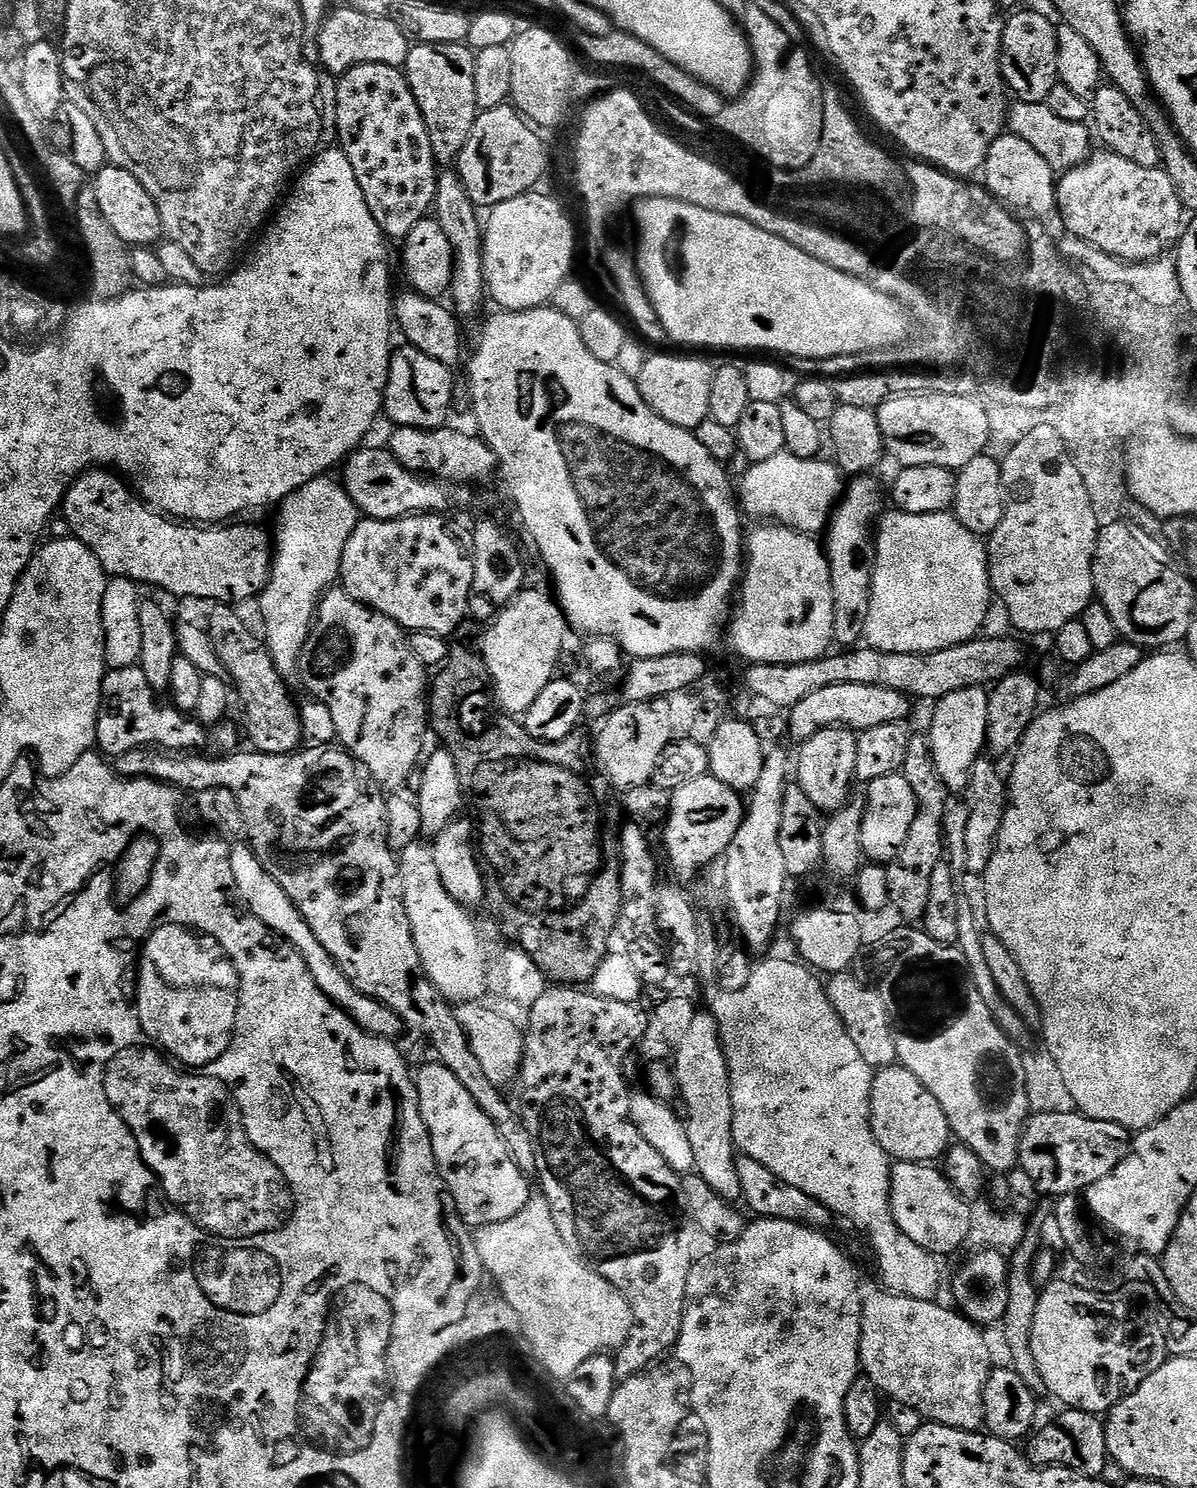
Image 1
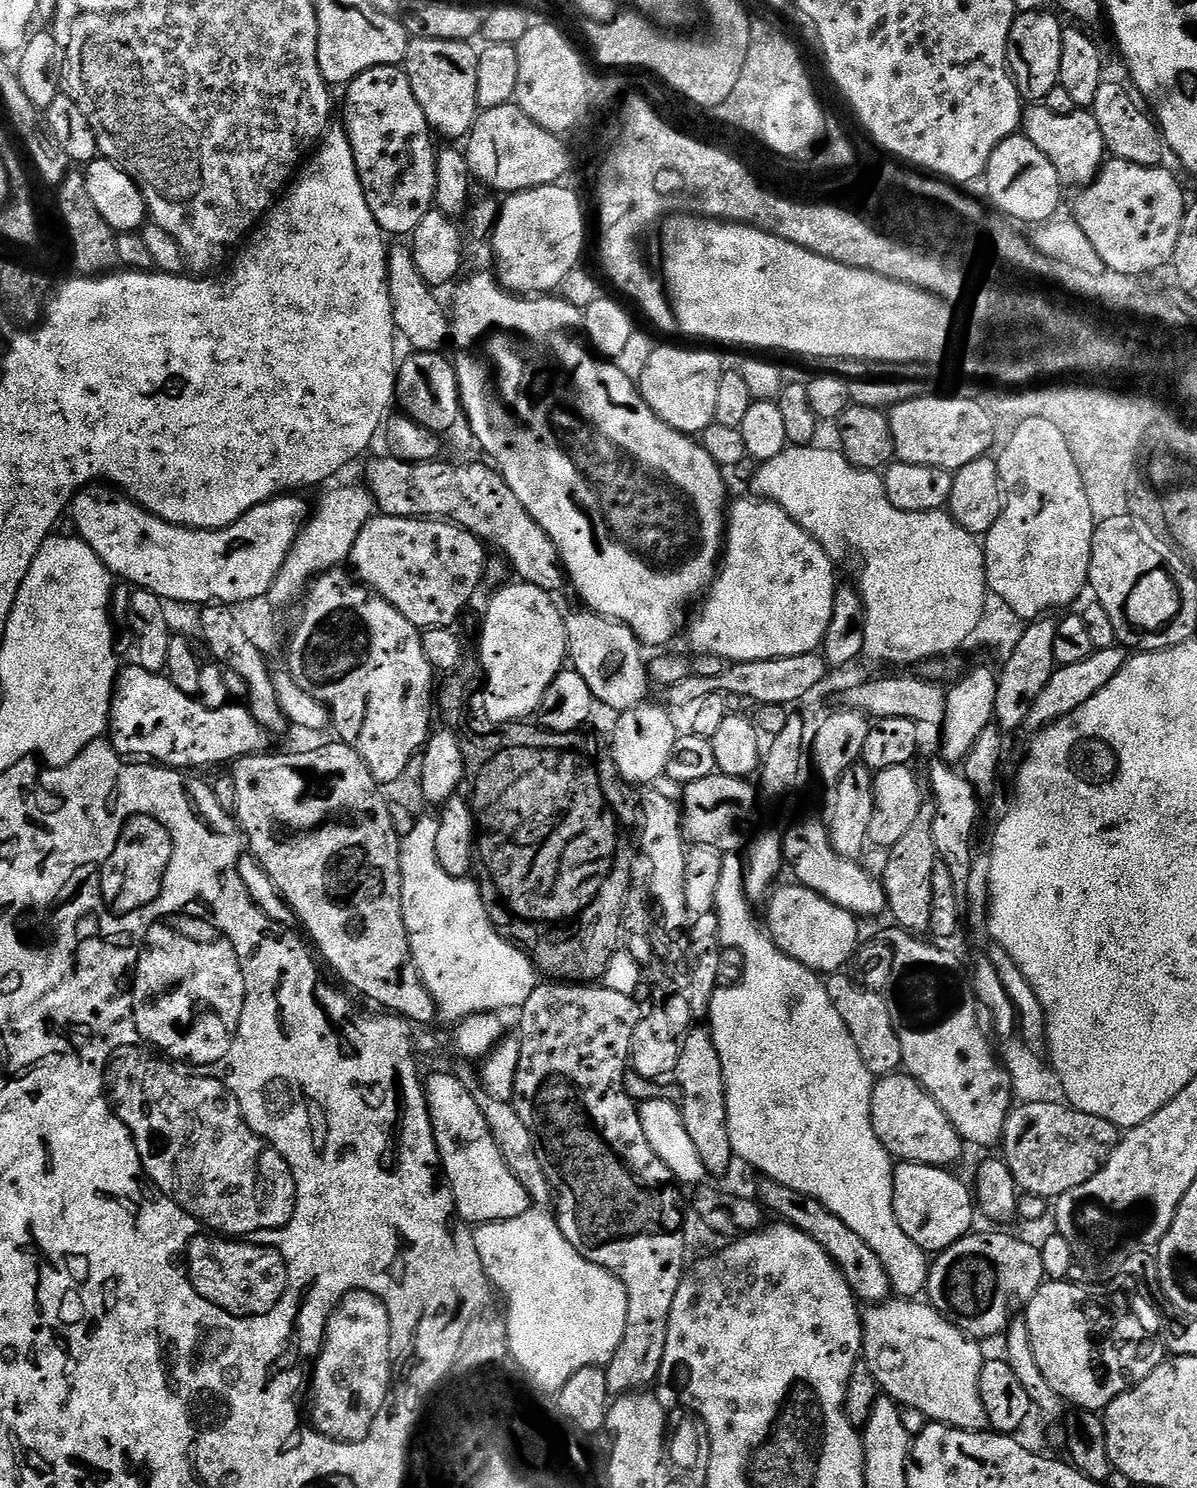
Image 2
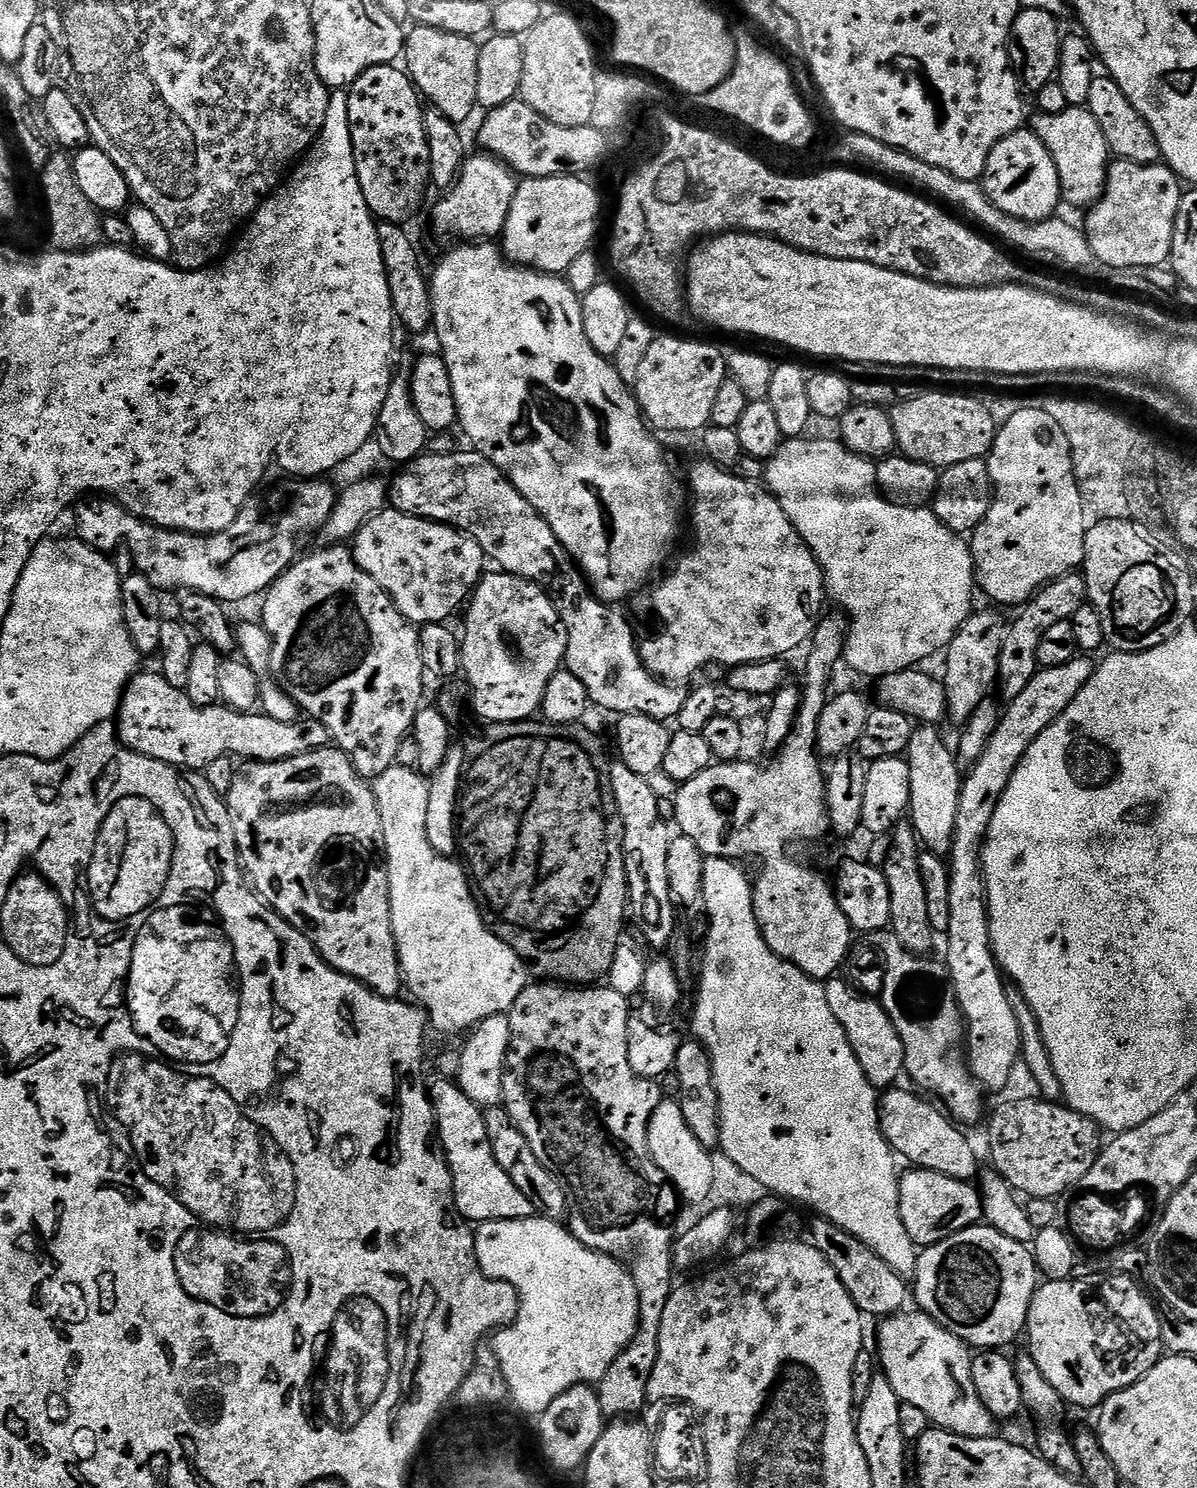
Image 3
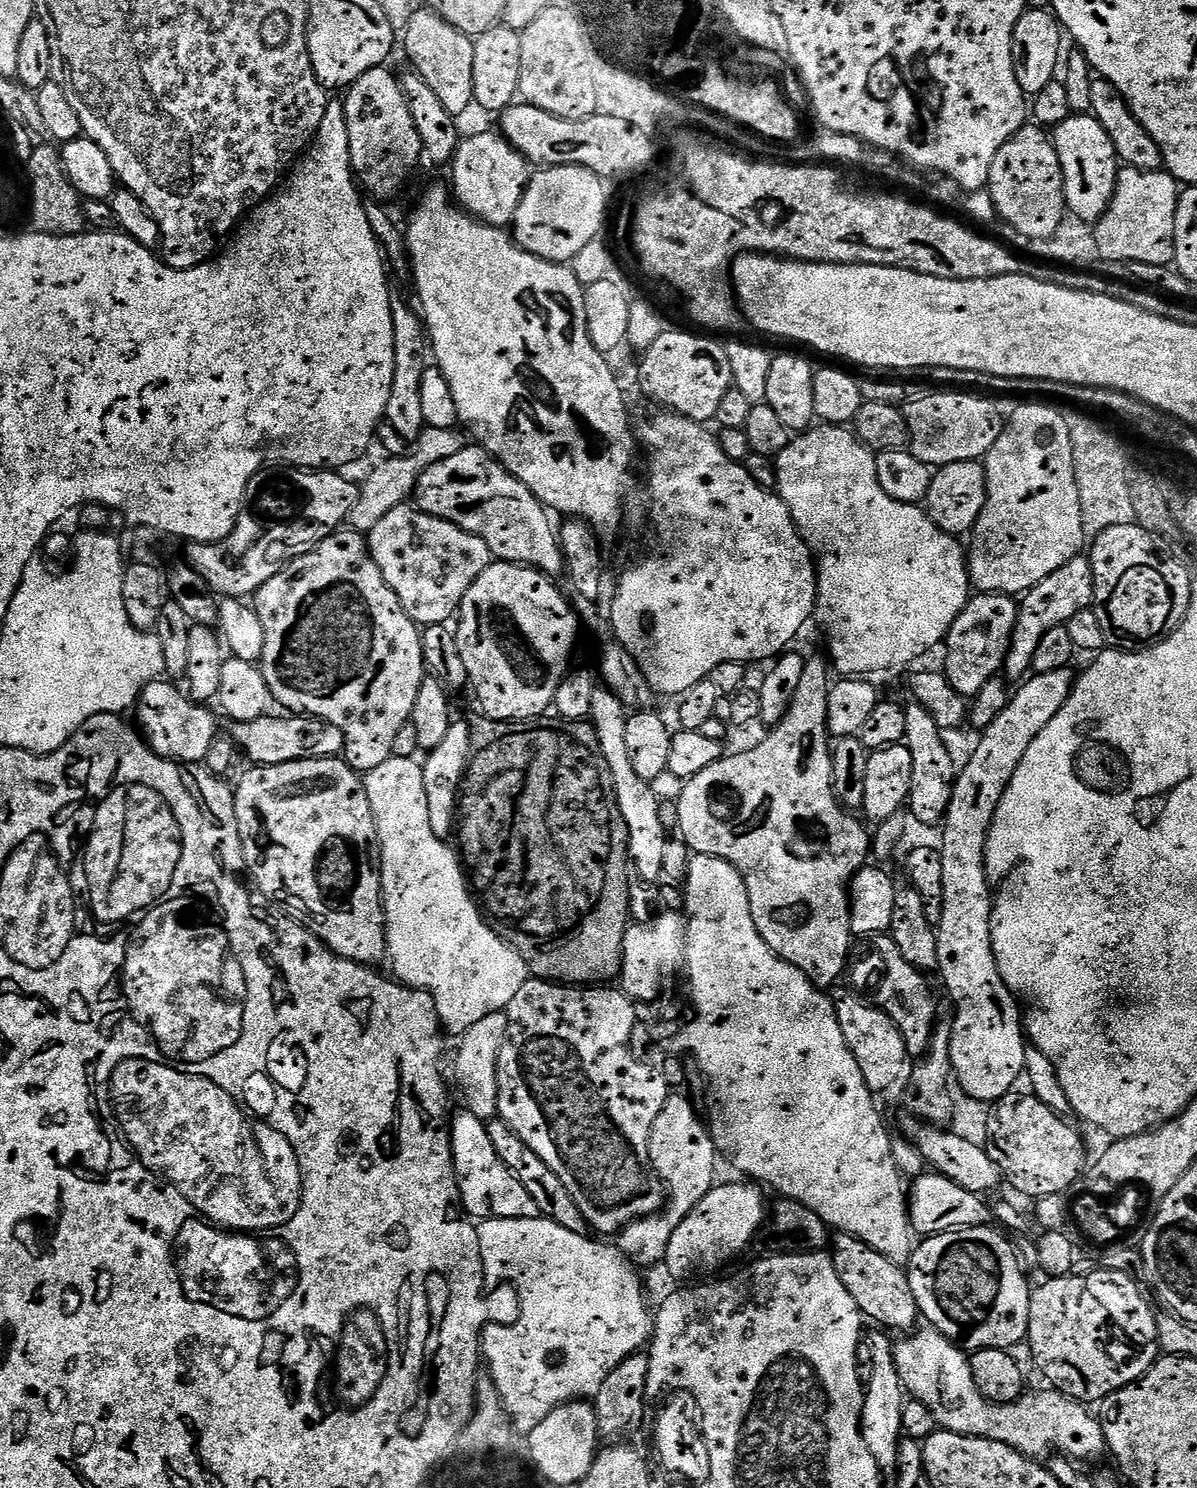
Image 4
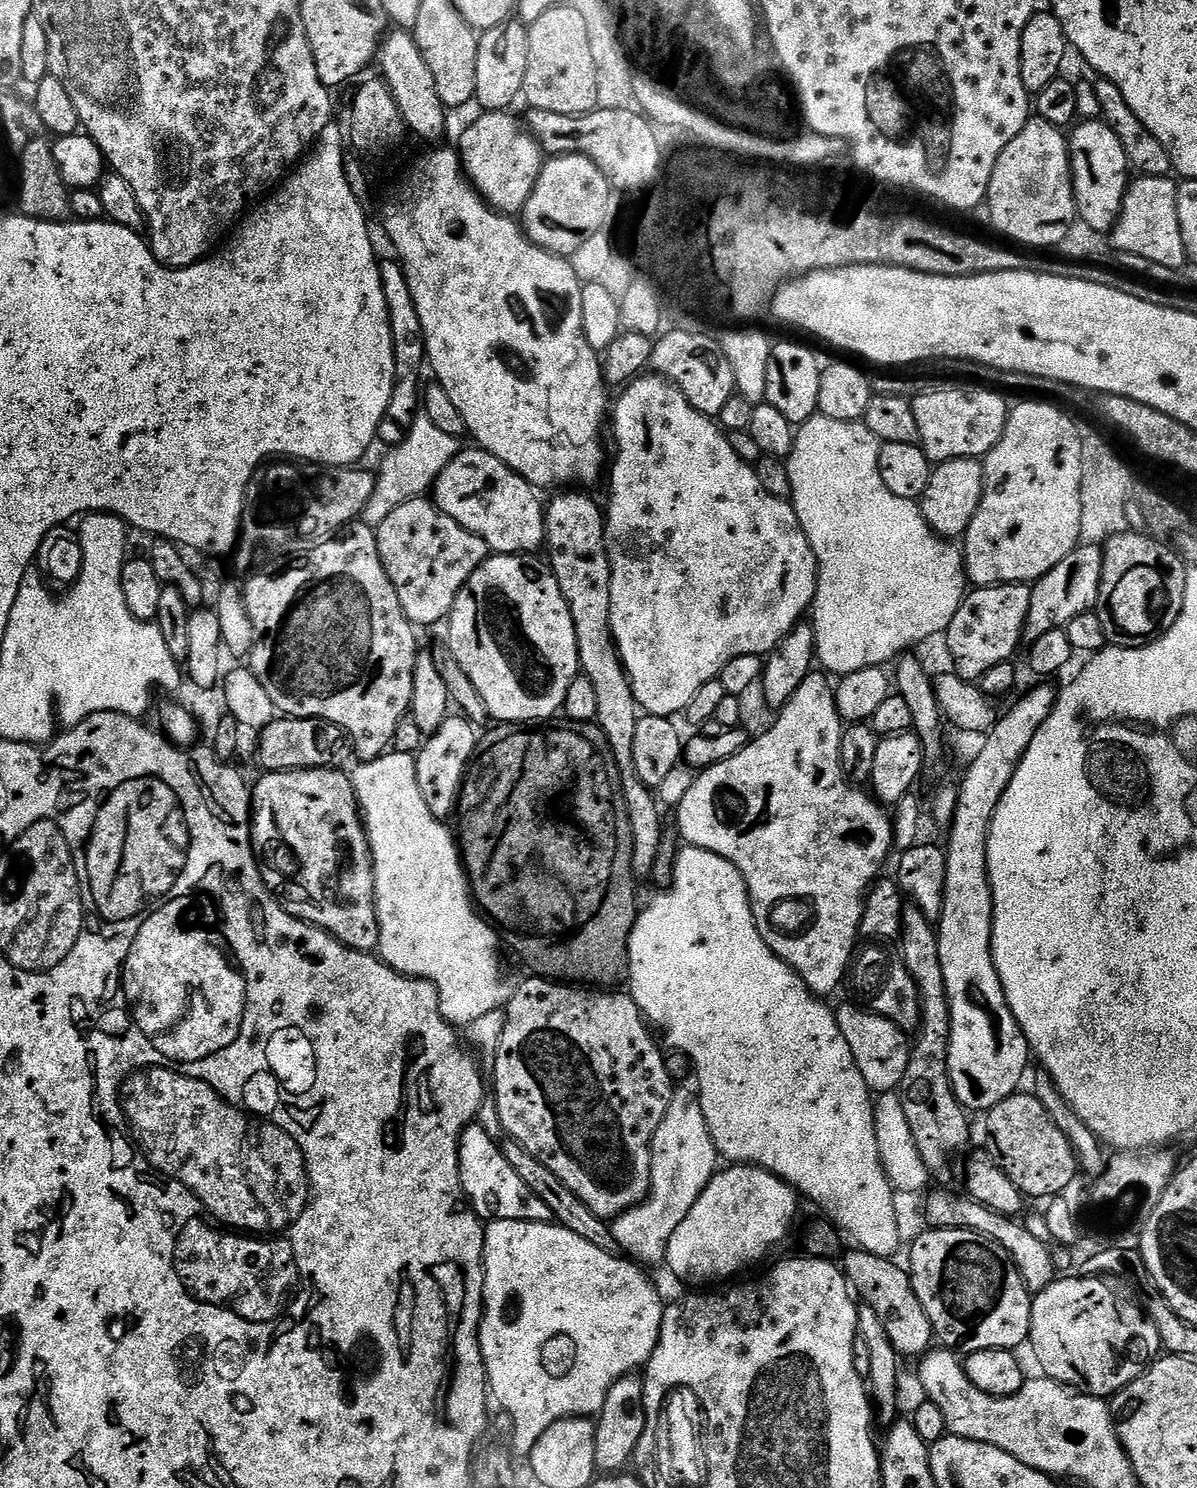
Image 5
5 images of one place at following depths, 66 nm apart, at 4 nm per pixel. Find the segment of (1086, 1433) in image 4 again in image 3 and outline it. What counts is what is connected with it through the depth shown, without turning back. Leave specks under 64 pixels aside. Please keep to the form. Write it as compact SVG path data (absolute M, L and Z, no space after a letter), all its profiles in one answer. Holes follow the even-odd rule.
M919 1310L885 1316L879 1324L875 1348L878 1368L894 1386L901 1404L918 1406L935 1427L959 1436L986 1438L997 1435L997 1425L990 1410L982 1406L982 1398L978 1398L978 1390L974 1390L973 1353L964 1341Z

